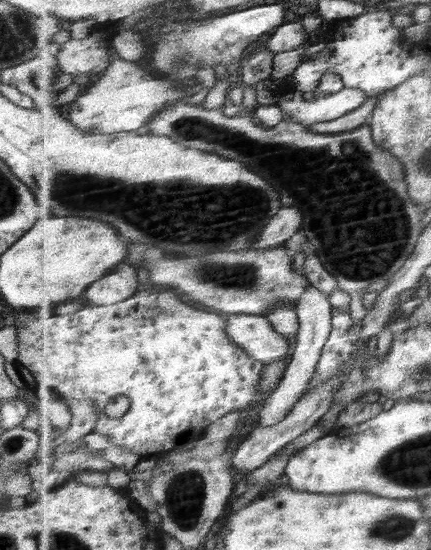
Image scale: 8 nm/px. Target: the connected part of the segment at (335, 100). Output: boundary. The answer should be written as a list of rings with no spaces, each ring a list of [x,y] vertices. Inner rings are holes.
[[[347,86],[337,94],[316,97],[315,101],[303,98],[302,93],[301,90],[297,90],[297,92],[283,95],[279,104],[297,122],[308,127],[337,120],[361,108],[370,99],[365,91]]]

